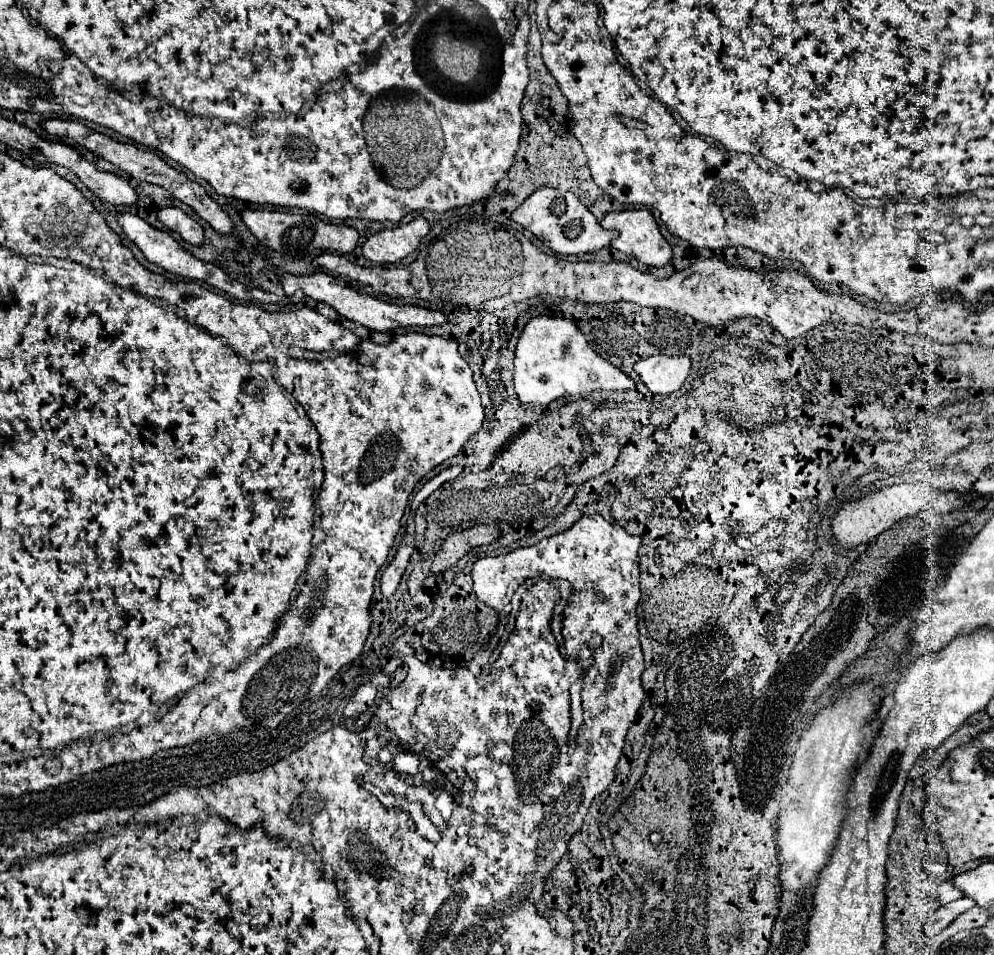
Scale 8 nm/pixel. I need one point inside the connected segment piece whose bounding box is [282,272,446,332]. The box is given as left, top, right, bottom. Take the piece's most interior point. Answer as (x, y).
(356, 306)

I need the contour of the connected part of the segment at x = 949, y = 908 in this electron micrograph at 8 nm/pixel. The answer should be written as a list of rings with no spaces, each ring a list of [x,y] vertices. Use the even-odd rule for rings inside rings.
[[[960,898],[954,902],[948,902],[944,906],[940,906],[936,912],[932,912],[926,920],[926,934],[934,936],[940,934],[944,928],[948,928],[964,910],[970,910],[972,906],[976,906],[976,902],[972,898]]]

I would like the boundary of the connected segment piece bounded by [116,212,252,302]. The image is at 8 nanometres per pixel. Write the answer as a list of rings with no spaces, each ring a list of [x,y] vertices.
[[[122,212],[122,214],[116,214],[116,220],[118,220],[118,224],[122,226],[124,234],[142,250],[144,258],[150,260],[152,264],[164,268],[166,272],[184,276],[184,278],[202,280],[202,282],[206,282],[206,284],[210,284],[210,286],[214,286],[214,288],[218,288],[218,290],[222,290],[222,292],[226,292],[226,294],[238,298],[238,300],[252,302],[252,294],[250,294],[250,290],[248,290],[246,286],[242,286],[240,282],[232,280],[222,268],[218,268],[218,266],[214,266],[214,264],[208,264],[208,262],[202,262],[202,260],[194,258],[194,256],[192,256],[190,252],[186,252],[186,250],[184,250],[168,232],[150,226],[148,222],[144,222],[144,220],[142,220],[140,216],[136,216],[136,214],[126,214],[126,212]]]

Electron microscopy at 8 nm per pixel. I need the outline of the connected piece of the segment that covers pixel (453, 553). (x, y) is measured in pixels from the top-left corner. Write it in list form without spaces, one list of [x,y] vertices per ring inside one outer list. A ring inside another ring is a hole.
[[[474,526],[448,536],[432,562],[432,574],[434,576],[444,574],[448,568],[456,566],[456,562],[464,558],[472,548],[482,544],[492,544],[498,536],[500,530],[496,526]]]

